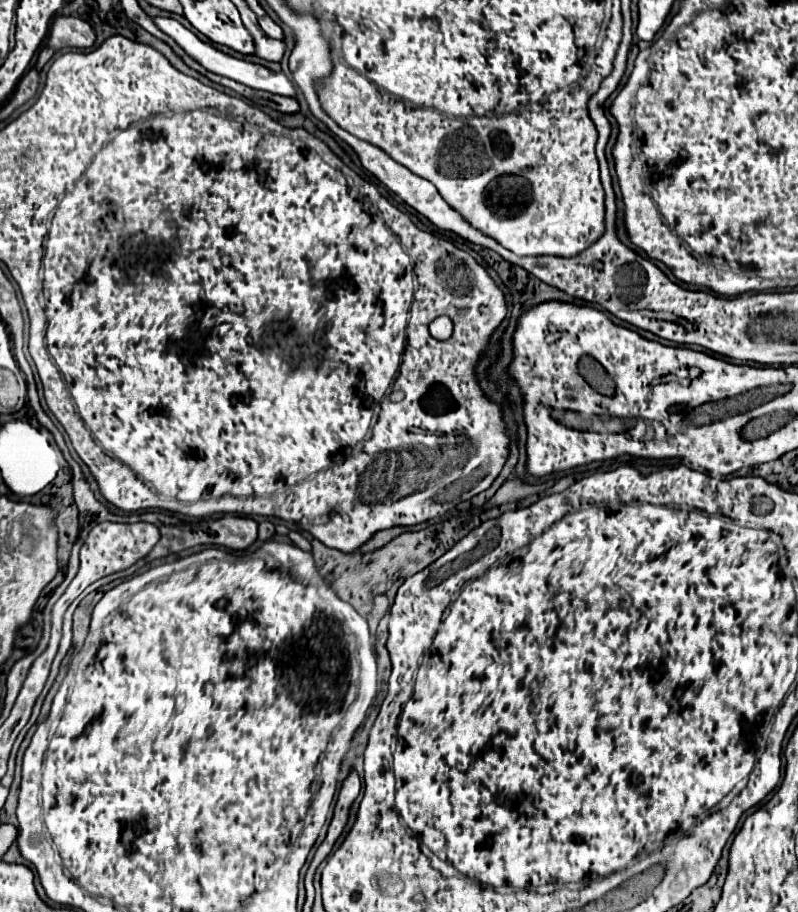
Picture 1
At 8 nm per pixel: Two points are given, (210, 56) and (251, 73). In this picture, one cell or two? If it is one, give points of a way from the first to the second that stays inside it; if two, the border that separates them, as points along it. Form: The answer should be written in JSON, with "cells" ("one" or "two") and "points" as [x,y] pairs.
{"cells":"one","points":[[231,69]]}

